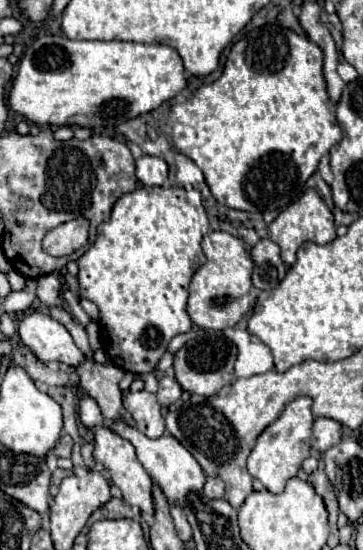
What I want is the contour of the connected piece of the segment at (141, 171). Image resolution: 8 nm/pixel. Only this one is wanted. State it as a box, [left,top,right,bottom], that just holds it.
[136,155,168,185]

